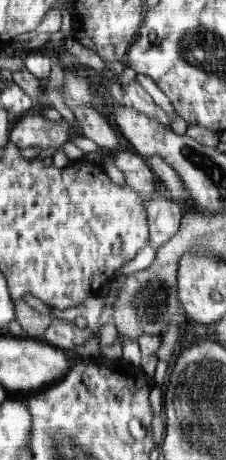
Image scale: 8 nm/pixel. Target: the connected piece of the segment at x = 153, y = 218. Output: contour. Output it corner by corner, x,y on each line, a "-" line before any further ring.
158,190
154,198
144,198
143,203
149,230
149,245
158,250
179,230
183,217
182,209

